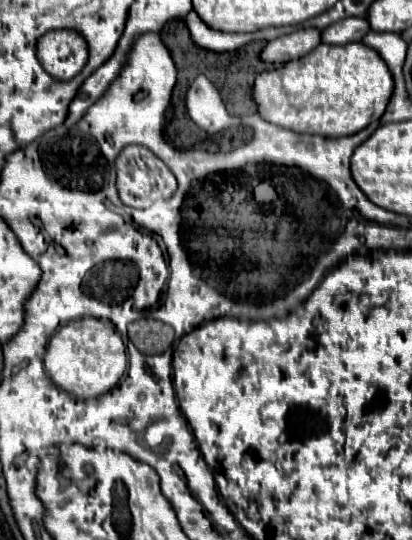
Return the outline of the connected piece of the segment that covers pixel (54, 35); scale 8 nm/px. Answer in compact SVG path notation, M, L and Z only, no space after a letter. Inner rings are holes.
M74 30L48 32L38 42L38 60L58 80L74 78L86 64L86 42Z

